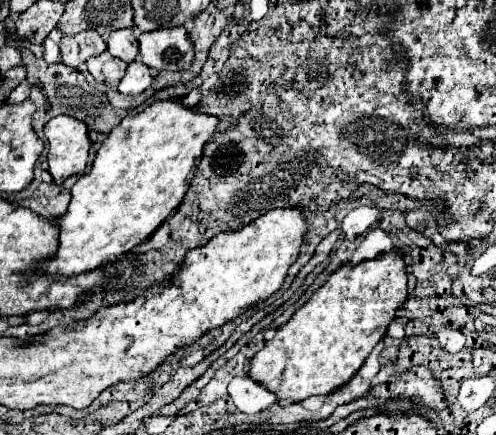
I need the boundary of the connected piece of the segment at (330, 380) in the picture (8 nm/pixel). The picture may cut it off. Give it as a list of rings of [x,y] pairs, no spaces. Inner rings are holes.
[[[398,250],[364,260],[356,266],[342,266],[324,282],[324,286],[312,294],[312,298],[302,308],[294,312],[294,316],[284,326],[278,328],[276,336],[264,344],[264,348],[252,358],[248,374],[274,392],[278,400],[286,402],[302,402],[316,394],[330,394],[360,370],[372,348],[386,336],[388,324],[396,318],[396,310],[402,308],[406,300],[408,272],[404,256]]]

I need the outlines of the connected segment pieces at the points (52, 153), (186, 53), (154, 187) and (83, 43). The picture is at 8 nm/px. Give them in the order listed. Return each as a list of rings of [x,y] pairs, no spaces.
[[[56,116],[44,126],[44,136],[48,140],[48,172],[56,184],[62,184],[68,176],[84,172],[92,142],[82,120],[72,116]]]
[[[180,28],[144,32],[138,38],[140,60],[156,70],[182,70],[188,68],[194,52],[188,32]]]
[[[166,98],[152,102],[146,110],[136,116],[126,116],[114,132],[102,142],[96,152],[94,164],[88,174],[84,174],[72,186],[72,200],[68,212],[60,218],[60,248],[52,260],[42,266],[46,274],[64,274],[74,276],[80,272],[94,270],[104,262],[110,262],[118,256],[130,252],[136,244],[154,234],[154,230],[180,206],[192,172],[200,164],[206,142],[210,142],[216,126],[216,116],[204,116],[196,108],[184,106],[178,98]]]
[[[86,30],[76,36],[64,36],[60,42],[60,50],[62,50],[62,62],[66,66],[78,68],[88,58],[102,54],[106,50],[106,42],[96,30]]]

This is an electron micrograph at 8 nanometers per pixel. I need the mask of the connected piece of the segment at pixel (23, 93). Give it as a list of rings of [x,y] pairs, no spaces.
[[[24,80],[22,84],[18,84],[18,86],[12,90],[12,94],[10,94],[10,98],[8,98],[8,104],[22,104],[24,100],[28,100],[28,90],[30,90],[30,86],[28,86],[28,82]]]

